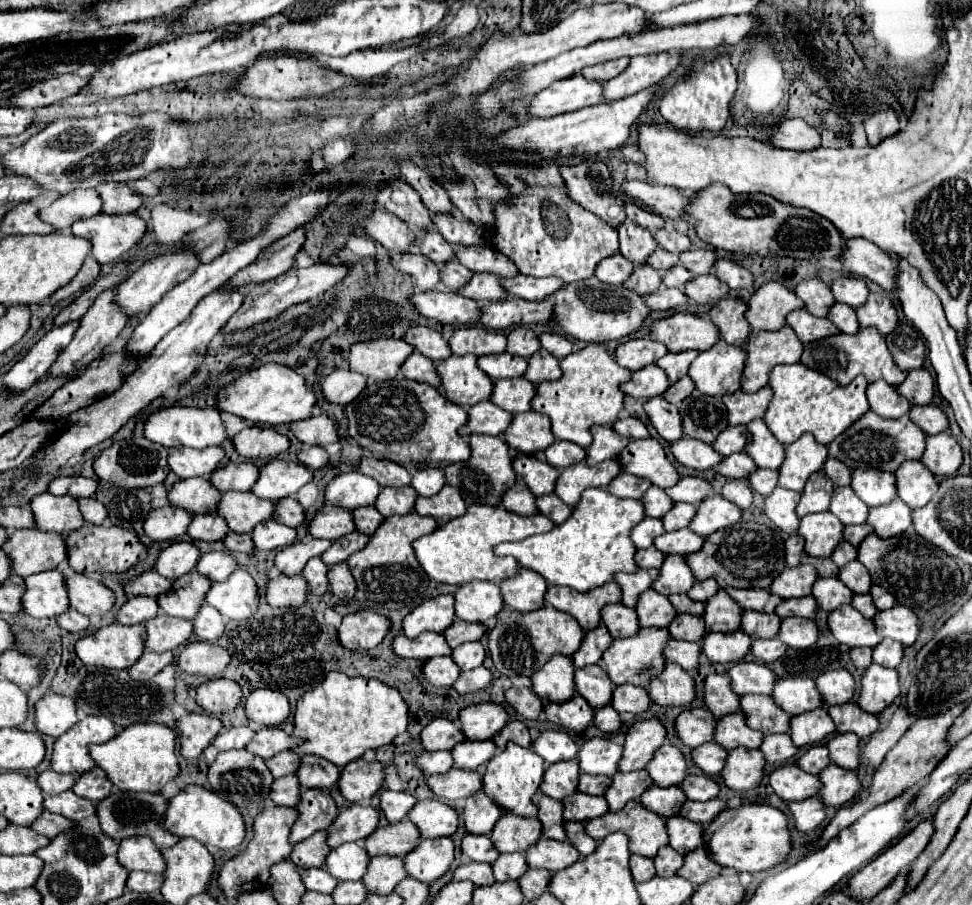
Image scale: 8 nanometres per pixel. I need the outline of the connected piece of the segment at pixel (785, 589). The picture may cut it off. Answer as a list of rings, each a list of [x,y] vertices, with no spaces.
[[[800,564],[796,568],[786,568],[782,574],[778,574],[778,578],[774,578],[774,582],[770,584],[770,592],[778,594],[780,598],[802,598],[808,596],[812,590],[814,580],[818,578],[814,566],[808,564]]]

